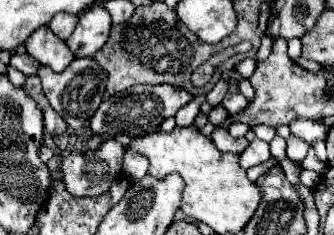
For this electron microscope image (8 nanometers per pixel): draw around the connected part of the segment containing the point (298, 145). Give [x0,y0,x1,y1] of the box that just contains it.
[287,138,309,162]

